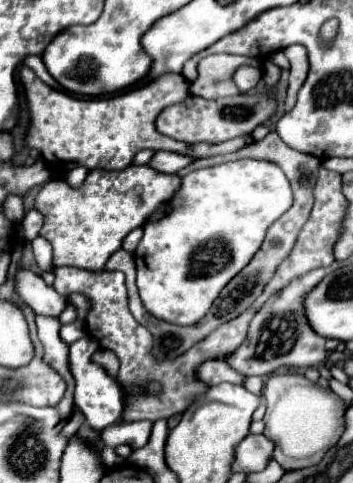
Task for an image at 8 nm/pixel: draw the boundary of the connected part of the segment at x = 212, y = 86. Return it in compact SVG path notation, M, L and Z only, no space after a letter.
M208 55L198 63L200 77L190 83L190 93L204 99L220 99L238 95L238 87L232 79L234 71L244 65L258 67L263 59L238 55Z

